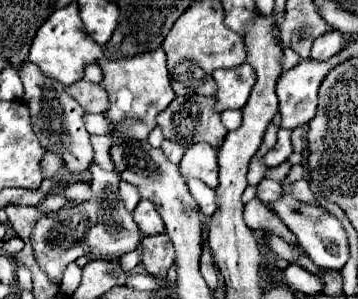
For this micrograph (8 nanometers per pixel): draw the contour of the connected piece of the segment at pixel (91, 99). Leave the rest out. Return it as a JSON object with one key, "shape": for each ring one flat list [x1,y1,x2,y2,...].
{"shape":[[79,80,79,82,71,84,71,88,67,86,67,92,69,90,71,90,71,96,85,108,85,112,93,114,93,112,105,112,107,110,109,96,101,88,101,84,91,84,87,80]]}

